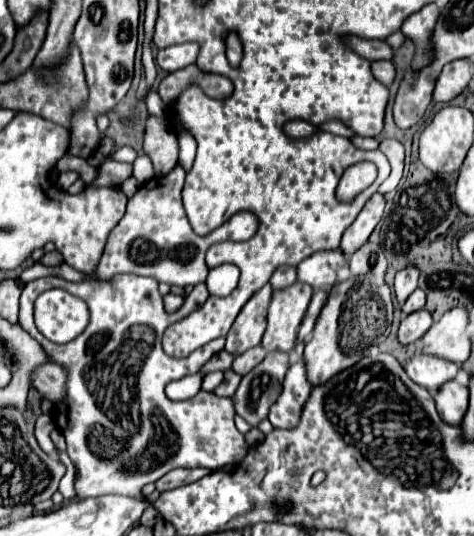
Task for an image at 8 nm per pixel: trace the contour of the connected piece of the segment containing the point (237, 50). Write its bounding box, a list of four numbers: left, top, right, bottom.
[226,32,243,67]

